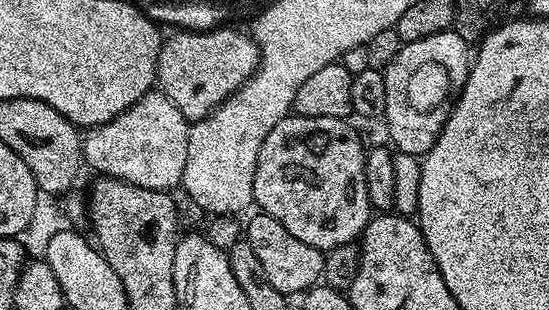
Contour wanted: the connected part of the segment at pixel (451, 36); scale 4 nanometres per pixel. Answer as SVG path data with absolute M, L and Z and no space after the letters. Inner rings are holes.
M452 29L435 33L435 37L423 37L423 41L411 41L401 46L398 55L384 69L387 81L387 109L383 116L384 122L389 122L388 142L400 154L424 157L432 149L443 125L449 120L449 113L457 96L465 87L470 66L470 44L465 43L463 37L459 37Z

